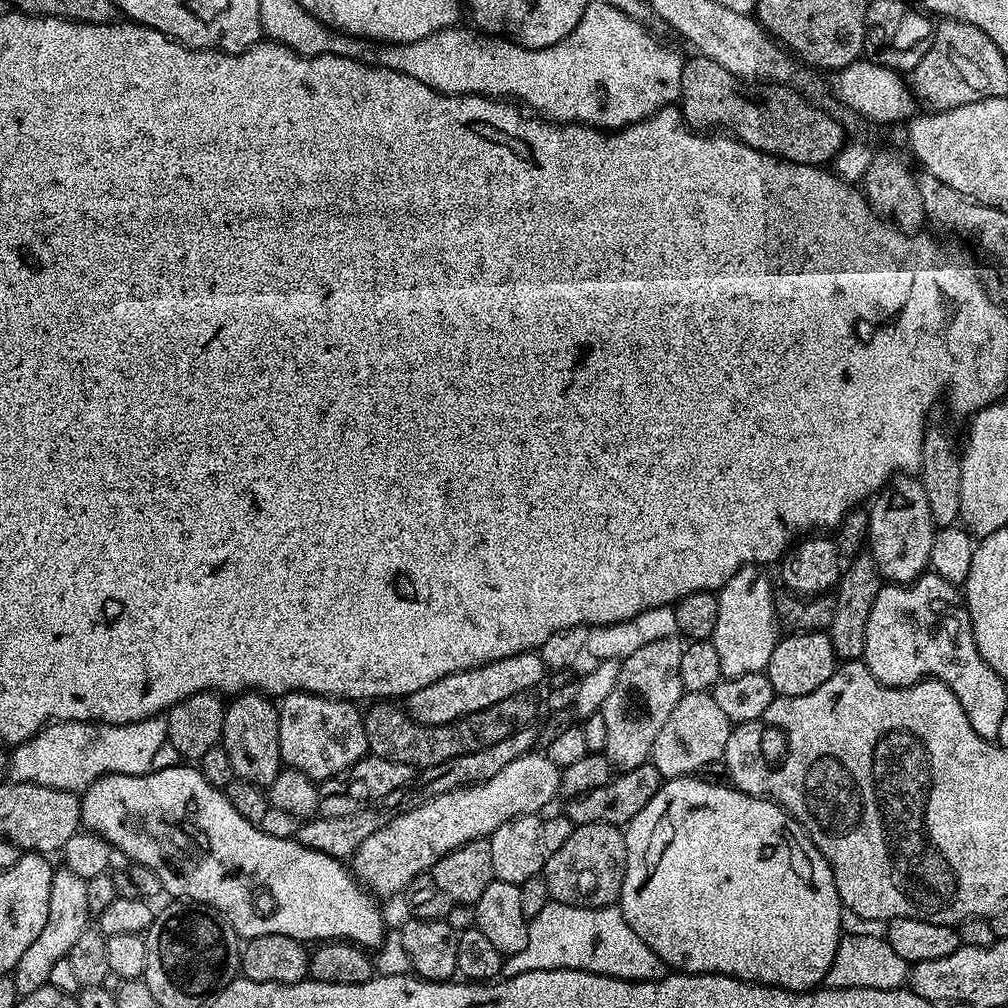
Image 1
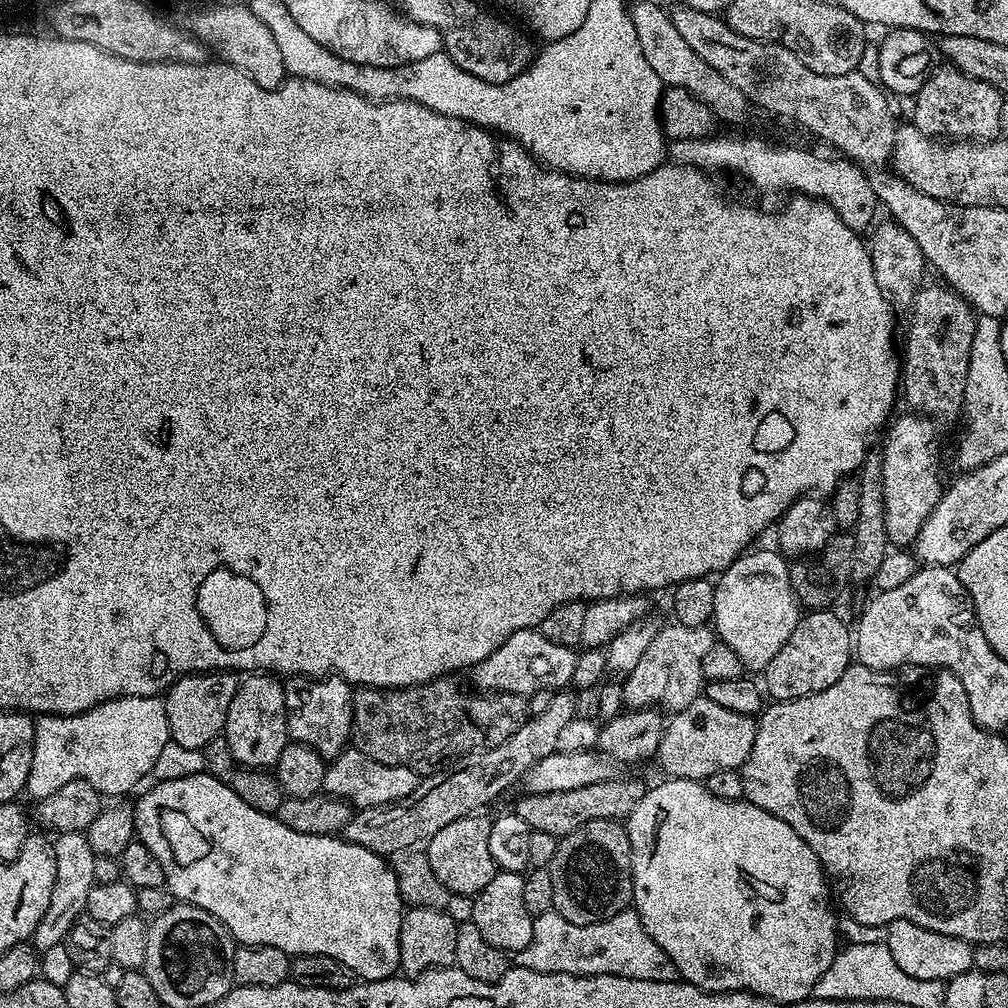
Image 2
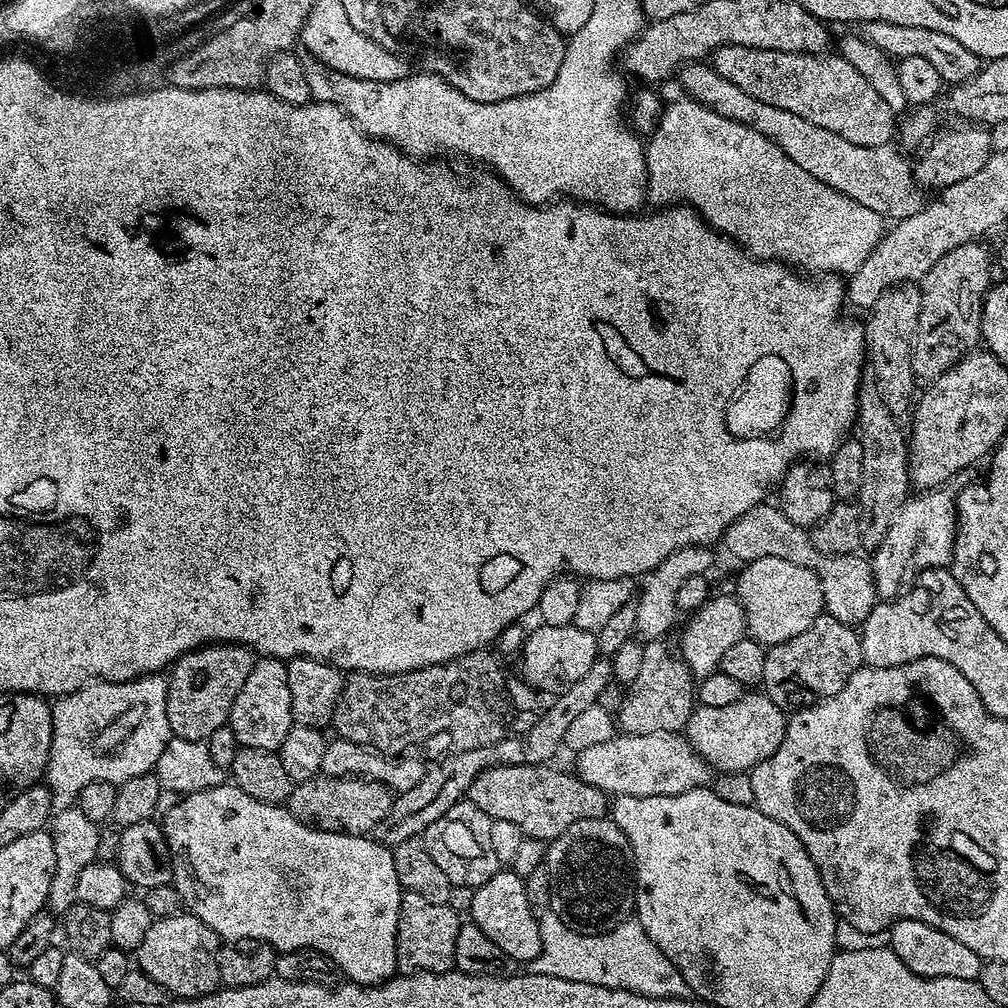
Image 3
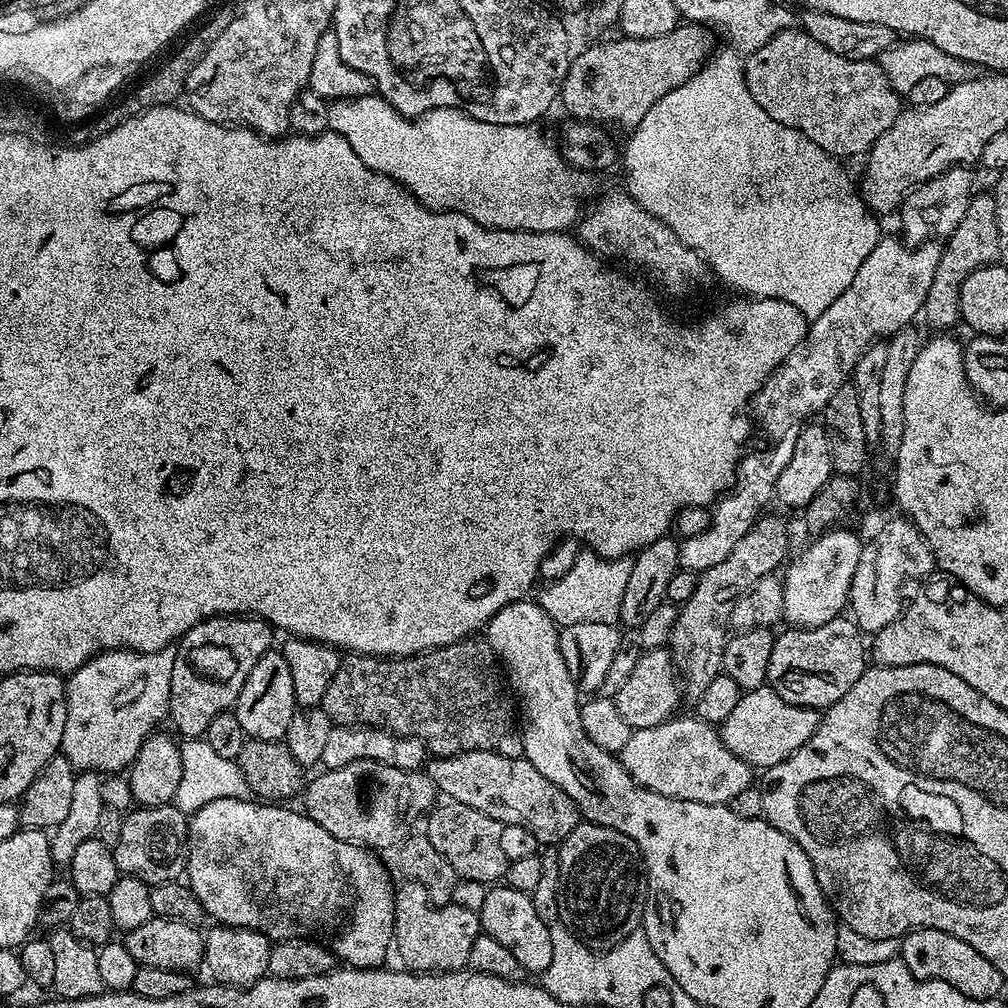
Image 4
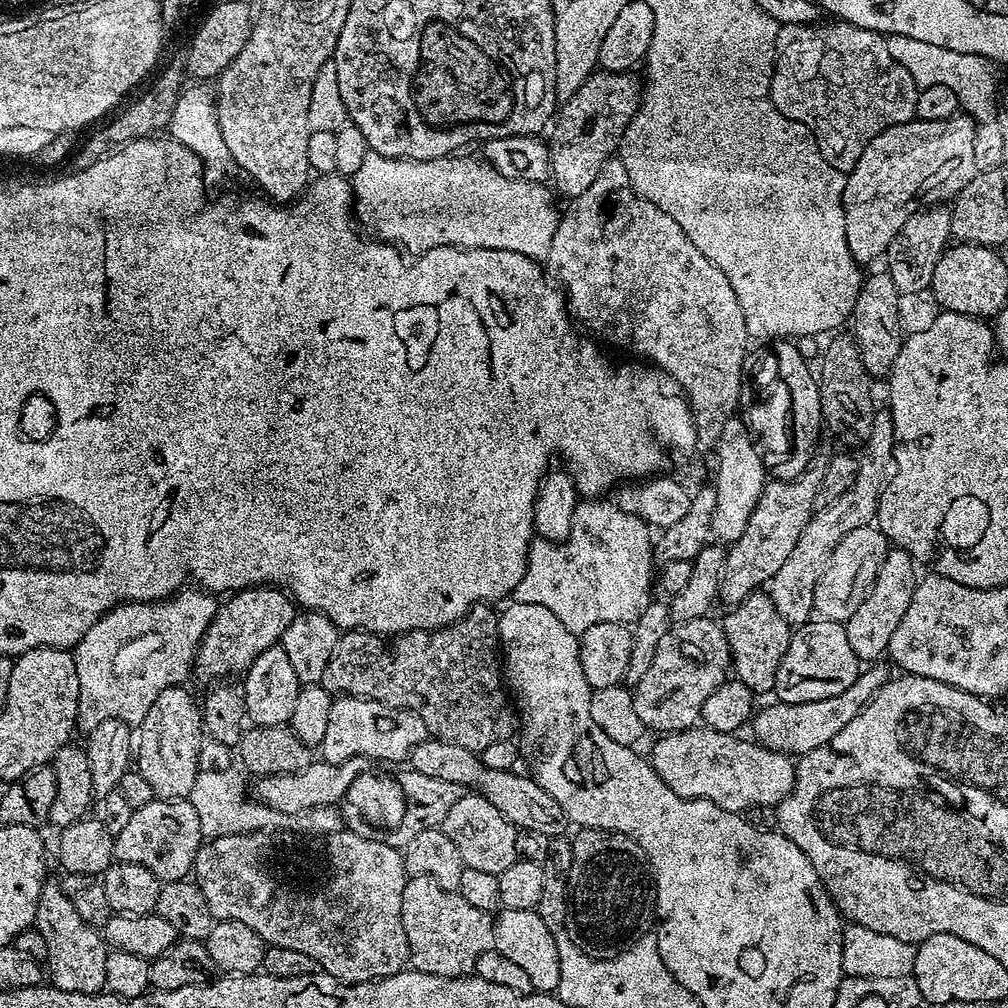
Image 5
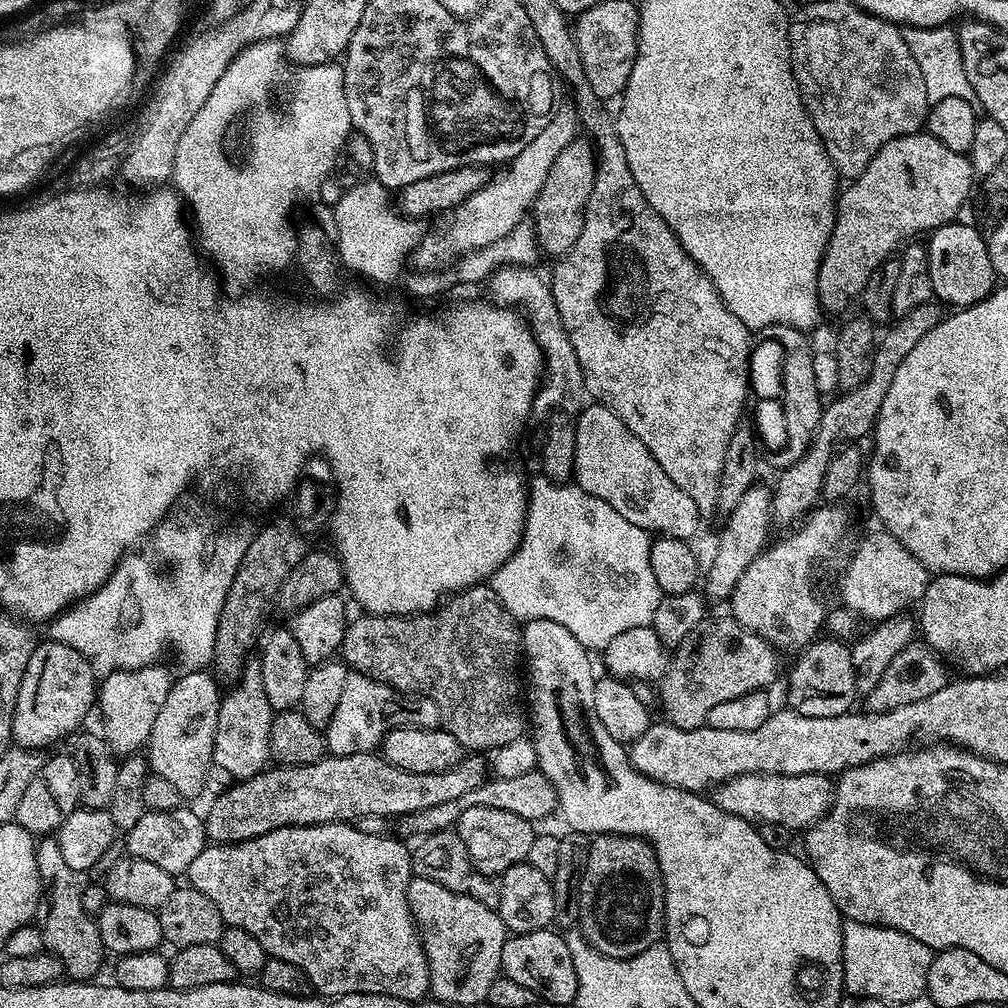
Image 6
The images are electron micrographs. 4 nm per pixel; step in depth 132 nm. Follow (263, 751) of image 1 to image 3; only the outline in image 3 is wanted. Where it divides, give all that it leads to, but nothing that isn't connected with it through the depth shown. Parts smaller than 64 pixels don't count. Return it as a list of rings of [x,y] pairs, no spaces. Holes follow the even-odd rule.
[[[273,656],[257,659],[250,670],[250,678],[242,682],[242,690],[238,690],[238,698],[234,698],[232,713],[228,716],[228,724],[234,730],[240,747],[276,752],[282,742],[286,742],[286,734],[290,734],[293,723],[287,663]]]

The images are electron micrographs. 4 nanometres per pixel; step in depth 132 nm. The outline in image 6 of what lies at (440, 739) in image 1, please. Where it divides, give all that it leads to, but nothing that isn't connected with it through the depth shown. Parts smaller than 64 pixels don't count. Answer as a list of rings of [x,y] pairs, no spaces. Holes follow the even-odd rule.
[[[473,586],[445,599],[431,612],[406,616],[360,614],[349,623],[339,655],[354,672],[361,672],[405,694],[428,696],[438,702],[443,727],[465,750],[495,750],[521,739],[526,732],[522,703],[522,628],[498,602],[491,586]]]

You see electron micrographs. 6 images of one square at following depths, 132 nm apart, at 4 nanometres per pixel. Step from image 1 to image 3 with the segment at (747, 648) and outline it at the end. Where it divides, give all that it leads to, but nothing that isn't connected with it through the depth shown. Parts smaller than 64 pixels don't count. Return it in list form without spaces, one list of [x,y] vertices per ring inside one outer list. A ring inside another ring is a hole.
[[[758,558],[745,563],[736,580],[734,595],[744,608],[746,632],[759,644],[781,644],[794,634],[802,634],[825,611],[822,586],[815,573],[806,566],[796,566],[783,558]]]

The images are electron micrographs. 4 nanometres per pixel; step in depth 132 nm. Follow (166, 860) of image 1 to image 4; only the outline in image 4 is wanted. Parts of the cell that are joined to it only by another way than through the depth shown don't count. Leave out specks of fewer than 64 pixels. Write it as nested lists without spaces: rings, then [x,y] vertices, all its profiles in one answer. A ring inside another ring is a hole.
[[[224,797],[218,798],[216,801],[210,801],[206,803],[206,806],[202,806],[198,811],[191,813],[189,822],[188,822],[188,858],[186,861],[186,883],[188,887],[194,890],[194,894],[198,898],[198,902],[202,902],[202,906],[204,907],[205,917],[211,918],[213,916],[213,921],[216,924],[227,924],[230,928],[254,928],[258,932],[264,932],[268,936],[269,940],[275,942],[278,940],[290,940],[296,937],[300,938],[308,938],[313,934],[312,932],[320,932],[323,928],[332,928],[335,924],[340,924],[344,919],[348,916],[348,925],[345,926],[344,929],[340,932],[340,940],[336,940],[334,942],[331,941],[330,947],[337,959],[337,961],[343,962],[349,968],[374,968],[379,969],[381,967],[380,964],[384,959],[387,958],[388,952],[390,956],[390,949],[394,944],[394,933],[396,927],[394,926],[394,906],[392,905],[394,899],[394,888],[393,885],[388,885],[388,872],[384,869],[384,864],[379,860],[377,853],[373,851],[373,849],[365,848],[363,844],[351,844],[350,842],[346,842],[342,838],[334,838],[334,834],[330,834],[330,830],[322,830],[322,826],[318,826],[318,822],[314,822],[305,814],[303,811],[297,810],[295,812],[294,809],[288,808],[292,806],[281,806],[276,802],[257,802],[252,798],[240,799],[238,797]]]

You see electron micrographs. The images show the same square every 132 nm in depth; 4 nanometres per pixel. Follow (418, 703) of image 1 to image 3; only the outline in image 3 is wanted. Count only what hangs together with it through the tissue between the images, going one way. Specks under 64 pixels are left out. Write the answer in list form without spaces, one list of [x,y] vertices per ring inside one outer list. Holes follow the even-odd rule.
[[[575,623],[566,626],[536,626],[533,632],[529,631],[525,635],[524,647],[518,653],[520,672],[525,682],[551,694],[559,693],[578,682],[578,678],[582,678],[582,674],[594,666],[597,658],[596,633],[582,630]]]

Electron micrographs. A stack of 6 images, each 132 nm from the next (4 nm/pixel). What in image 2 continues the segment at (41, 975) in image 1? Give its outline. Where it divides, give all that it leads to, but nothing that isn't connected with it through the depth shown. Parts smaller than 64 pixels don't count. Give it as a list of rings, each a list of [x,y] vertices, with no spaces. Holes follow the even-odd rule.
[[[62,832],[52,840],[54,850],[54,890],[50,894],[50,906],[46,906],[46,914],[42,914],[42,922],[34,930],[30,941],[37,953],[50,950],[50,946],[58,946],[68,939],[68,932],[74,922],[85,915],[86,897],[92,885],[97,883],[96,863],[98,857],[92,851],[87,835],[83,832]]]

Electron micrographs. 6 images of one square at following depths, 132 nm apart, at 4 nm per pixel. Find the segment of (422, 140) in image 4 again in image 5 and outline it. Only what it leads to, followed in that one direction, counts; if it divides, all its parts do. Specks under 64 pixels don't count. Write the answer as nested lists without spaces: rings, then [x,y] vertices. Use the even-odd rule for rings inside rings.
[[[369,151],[362,166],[350,176],[354,212],[359,223],[365,229],[373,228],[376,231],[373,233],[379,239],[391,242],[412,254],[419,254],[442,244],[457,244],[460,248],[514,250],[526,254],[532,260],[543,261],[550,250],[550,242],[554,242],[561,217],[552,201],[553,189],[547,183],[504,175],[487,162],[479,160],[479,164],[472,156],[460,155],[464,154],[439,156],[436,160],[410,160]]]

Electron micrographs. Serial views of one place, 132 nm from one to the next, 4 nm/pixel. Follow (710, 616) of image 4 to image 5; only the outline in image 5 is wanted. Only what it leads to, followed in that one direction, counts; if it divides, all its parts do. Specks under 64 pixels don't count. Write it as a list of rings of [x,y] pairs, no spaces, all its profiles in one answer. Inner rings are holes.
[[[818,450],[814,454],[810,466],[806,466],[806,470],[802,470],[802,474],[798,474],[798,478],[793,480],[772,478],[765,483],[762,498],[758,498],[758,502],[754,506],[754,514],[750,514],[750,522],[746,522],[746,530],[742,530],[742,538],[731,541],[730,547],[727,549],[718,595],[721,605],[723,603],[728,604],[727,606],[741,604],[750,593],[763,589],[768,581],[774,578],[774,574],[778,574],[778,570],[782,570],[786,558],[790,558],[794,546],[798,546],[798,538],[801,536],[802,530],[806,530],[806,522],[810,522],[812,513],[817,511],[814,506],[814,494],[818,494],[818,486],[822,486],[822,477],[826,474],[826,466],[833,455],[831,451],[824,451]]]

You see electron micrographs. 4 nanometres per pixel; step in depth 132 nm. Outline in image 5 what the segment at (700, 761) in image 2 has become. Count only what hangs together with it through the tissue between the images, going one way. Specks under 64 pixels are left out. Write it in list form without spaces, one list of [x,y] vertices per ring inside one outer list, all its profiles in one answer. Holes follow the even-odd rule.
[[[880,666],[869,667],[872,668],[869,672],[868,669],[861,671],[854,686],[850,686],[850,690],[842,690],[842,694],[834,698],[818,698],[818,702],[797,704],[771,702],[772,704],[766,705],[764,709],[761,707],[750,721],[750,729],[752,728],[753,732],[751,735],[755,743],[775,752],[791,754],[796,758],[810,750],[818,750],[831,744],[834,734],[838,734],[838,730],[846,726],[846,722],[851,722],[872,701],[872,695],[890,679],[890,673],[886,669],[876,667]]]

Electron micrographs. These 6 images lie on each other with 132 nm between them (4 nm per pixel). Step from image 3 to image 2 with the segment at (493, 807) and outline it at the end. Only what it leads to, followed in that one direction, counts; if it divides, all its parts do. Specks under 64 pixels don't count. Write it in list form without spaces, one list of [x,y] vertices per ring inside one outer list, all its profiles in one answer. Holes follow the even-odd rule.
[[[603,780],[594,786],[578,790],[562,790],[554,794],[524,794],[514,808],[514,814],[532,827],[533,832],[545,832],[562,837],[591,820],[627,821],[628,815],[644,797],[646,784],[640,780]]]

